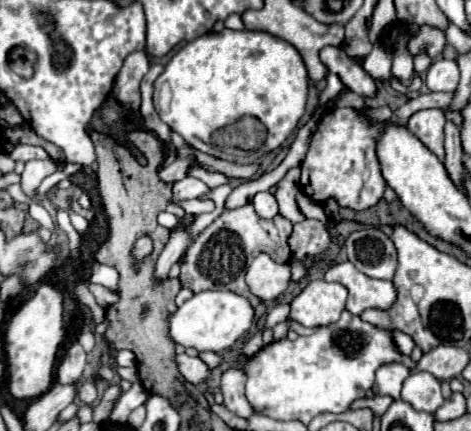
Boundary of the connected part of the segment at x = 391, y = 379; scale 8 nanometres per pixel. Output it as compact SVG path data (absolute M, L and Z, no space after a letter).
M389 363L377 369L377 383L373 385L373 393L379 395L391 395L393 399L399 399L401 385L409 377L409 369L401 363Z

